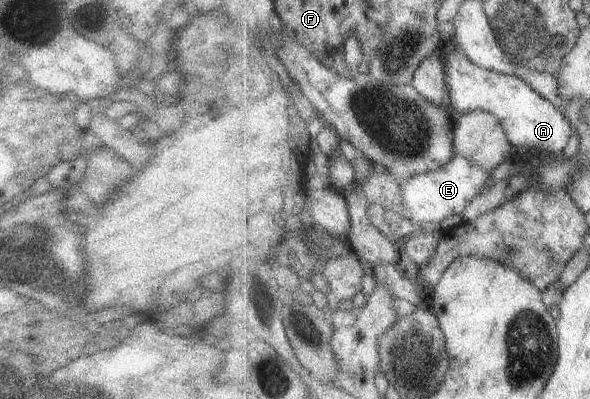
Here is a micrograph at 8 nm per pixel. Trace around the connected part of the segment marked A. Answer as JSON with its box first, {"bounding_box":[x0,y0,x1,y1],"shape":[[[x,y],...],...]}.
{"bounding_box":[443,44,574,154],"shape":[[[451,44],[443,48],[446,59],[447,105],[461,115],[482,109],[502,121],[510,143],[516,151],[561,154],[574,135],[574,126],[566,119],[553,101],[542,97],[524,79],[491,69],[478,67],[465,53]]]}

